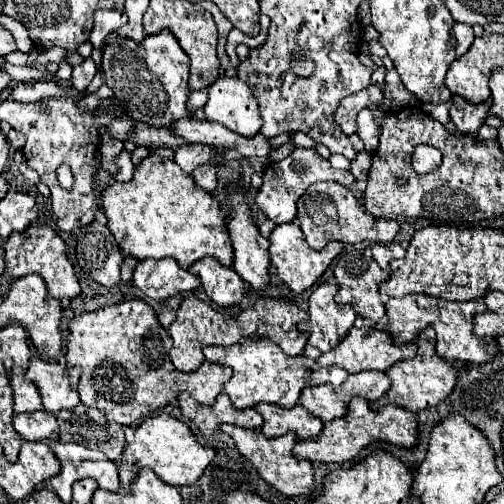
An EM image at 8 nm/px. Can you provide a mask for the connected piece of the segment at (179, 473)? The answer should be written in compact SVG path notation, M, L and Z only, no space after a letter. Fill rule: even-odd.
M159 413L155 417L147 417L137 429L133 443L127 443L123 449L123 457L117 461L119 477L121 477L121 489L129 491L129 483L133 477L139 473L141 467L151 467L165 483L173 487L183 487L183 485L193 485L205 467L213 461L215 449L213 447L203 447L195 441L191 429L177 421L175 417L167 413Z

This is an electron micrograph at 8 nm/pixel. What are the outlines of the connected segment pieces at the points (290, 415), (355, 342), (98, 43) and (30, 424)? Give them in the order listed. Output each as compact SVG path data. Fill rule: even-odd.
M259 403L255 407L255 411L259 411L265 419L265 423L261 427L261 433L265 437L279 437L279 435L293 431L299 439L309 439L311 435L317 437L323 429L321 419L317 419L309 411L305 411L303 405L285 409L281 405L273 405L273 403Z
M351 327L349 333L345 335L345 339L331 351L325 351L319 355L317 359L317 365L319 367L329 367L329 365L339 365L343 367L347 373L361 373L361 371L369 371L369 369L375 369L375 371L387 371L391 365L395 365L397 361L403 361L403 359L411 359L415 357L417 353L417 345L415 343L405 343L405 345L395 345L387 331L379 331L379 329L373 329L373 327Z
M111 9L111 11L101 11L101 13L97 13L93 31L91 31L91 35L89 35L89 43L93 45L93 49L101 49L103 43L105 43L105 37L107 37L111 31L123 27L125 21L127 21L127 17L125 17L125 13L119 11L119 9Z
M33 411L33 413L15 413L13 427L25 441L47 441L59 437L59 425L53 413Z

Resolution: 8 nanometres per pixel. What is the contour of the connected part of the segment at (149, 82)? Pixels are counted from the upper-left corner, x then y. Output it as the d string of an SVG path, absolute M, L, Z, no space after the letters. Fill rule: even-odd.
M169 29L147 35L139 43L113 33L101 53L105 83L135 121L143 121L153 127L169 127L173 121L189 115L185 109L189 97L189 57Z

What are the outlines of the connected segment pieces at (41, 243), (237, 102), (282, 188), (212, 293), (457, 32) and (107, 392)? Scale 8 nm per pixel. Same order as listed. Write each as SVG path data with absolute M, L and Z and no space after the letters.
M39 223L29 225L23 233L9 235L9 239L5 243L5 273L13 279L29 275L29 273L39 273L47 283L49 295L55 299L63 299L63 297L73 299L81 291L77 277L73 273L73 265L67 259L63 239L57 235L55 229L51 229L47 225L39 225Z
M219 77L209 87L205 117L243 137L253 137L261 129L259 103L239 77Z
M293 149L289 157L285 157L279 163L271 163L265 173L263 173L263 185L257 193L257 207L277 225L279 223L289 223L295 219L297 213L297 199L305 193L305 189L317 181L337 181L345 187L349 187L355 179L349 171L341 171L341 169L333 169L331 163L327 159L323 159L321 155L317 155L315 149Z
M203 257L195 261L189 271L197 275L205 287L205 293L219 307L239 305L245 289L245 281L231 269L221 265L213 257Z
M455 23L453 25L453 35L455 35L455 41L457 41L455 51L457 51L457 57L459 57L471 47L475 35L473 35L473 29L469 25L465 25L465 23Z
M138 298L83 313L71 321L69 331L67 363L81 367L77 387L81 403L103 409L107 421L119 425L131 425L151 415L183 391L199 403L213 405L215 397L223 391L223 383L231 377L229 367L209 361L191 373L179 373L169 359L171 335L159 323L155 311Z

